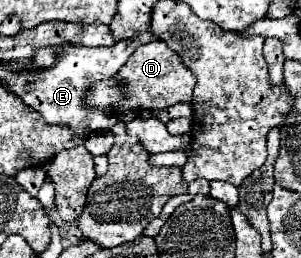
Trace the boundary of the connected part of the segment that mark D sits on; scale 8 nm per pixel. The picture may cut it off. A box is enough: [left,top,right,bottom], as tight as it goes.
[86,41,196,115]

